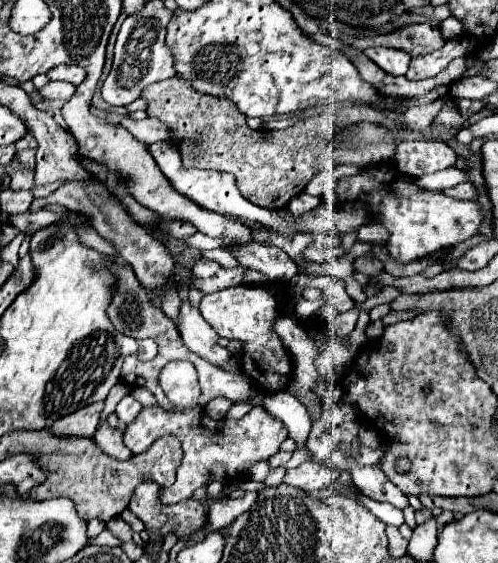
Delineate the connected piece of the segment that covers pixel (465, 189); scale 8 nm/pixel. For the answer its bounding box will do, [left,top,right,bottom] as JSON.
[443,182,477,200]

